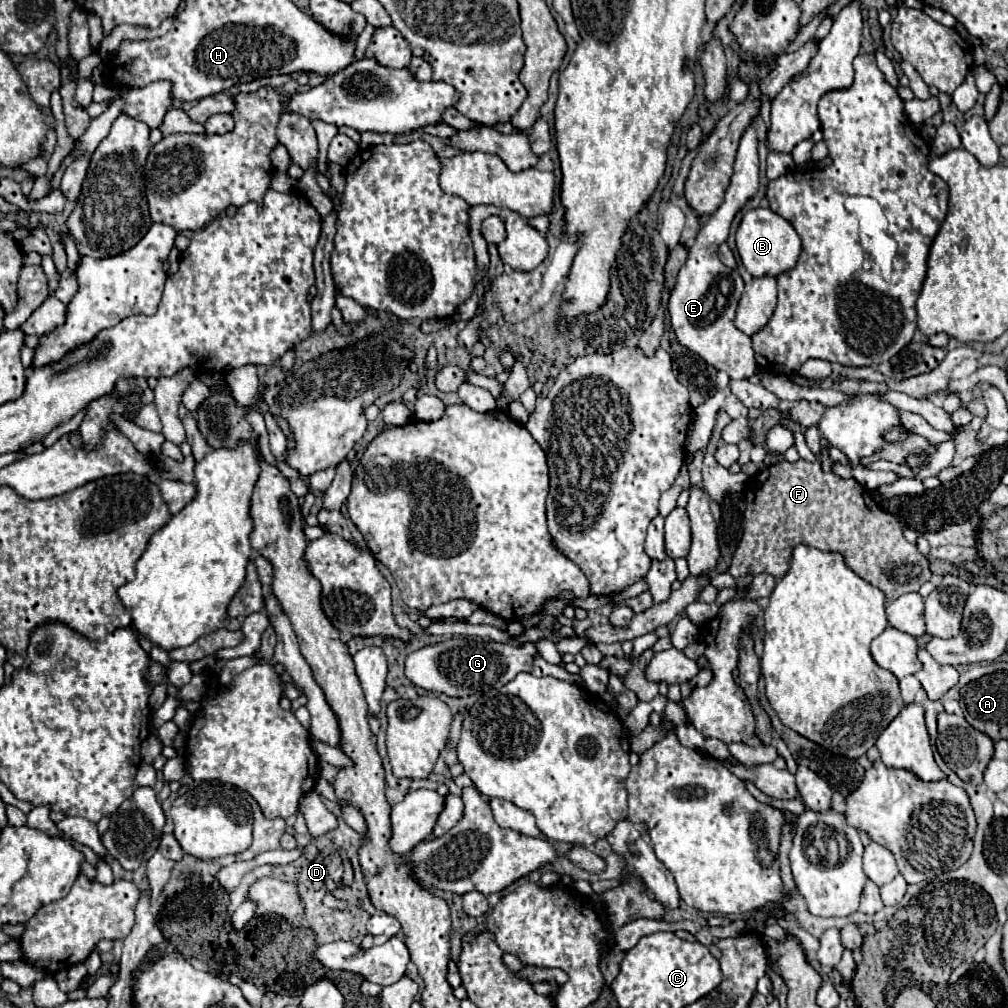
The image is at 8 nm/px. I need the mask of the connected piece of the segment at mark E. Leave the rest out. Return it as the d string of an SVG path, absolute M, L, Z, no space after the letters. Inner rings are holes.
M751 125L749 129L745 129L741 137L737 161L735 161L735 173L731 177L729 189L725 191L725 201L705 221L703 229L699 231L693 247L689 249L689 257L675 279L675 287L671 291L669 305L667 305L677 341L689 351L703 357L711 367L725 371L731 379L751 379L757 371L757 365L755 365L749 335L741 333L733 325L735 309L743 293L743 279L737 269L729 269L719 261L717 247L727 239L735 213L745 205L745 201L749 201L749 197L757 193L757 187L759 187L757 133Z

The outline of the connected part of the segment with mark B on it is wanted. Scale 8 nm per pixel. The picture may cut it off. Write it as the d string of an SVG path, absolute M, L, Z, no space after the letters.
M759 207L747 211L741 219L737 227L737 251L743 267L747 269L747 273L751 273L751 277L777 277L793 269L793 265L797 263L801 255L801 239L783 217L779 217L771 209Z

